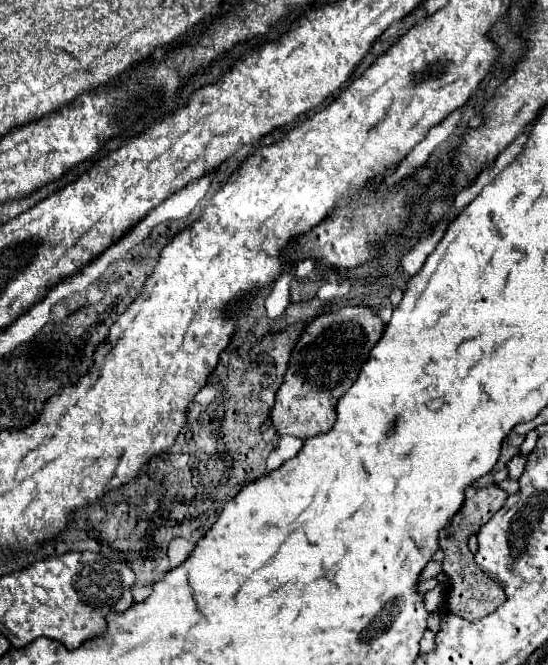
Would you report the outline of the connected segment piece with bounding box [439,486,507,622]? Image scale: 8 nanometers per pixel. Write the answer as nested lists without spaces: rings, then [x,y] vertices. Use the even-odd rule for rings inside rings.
[[[489,486],[489,488],[477,488],[473,496],[467,496],[461,510],[455,514],[451,524],[439,532],[439,550],[443,550],[443,572],[449,576],[449,590],[445,594],[445,612],[455,614],[463,620],[481,620],[487,614],[495,612],[503,604],[503,588],[493,582],[487,574],[483,574],[481,568],[477,568],[473,554],[467,548],[469,534],[475,534],[479,526],[483,526],[505,502],[507,492]]]

